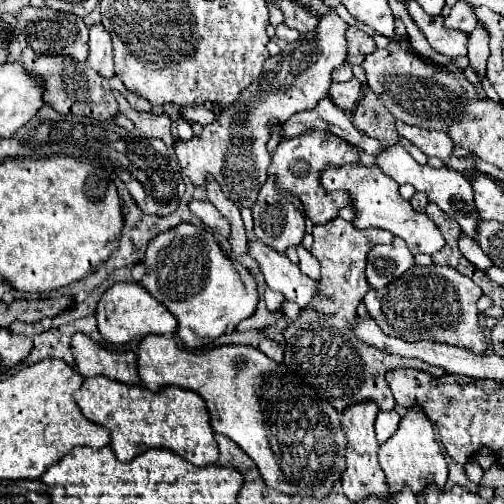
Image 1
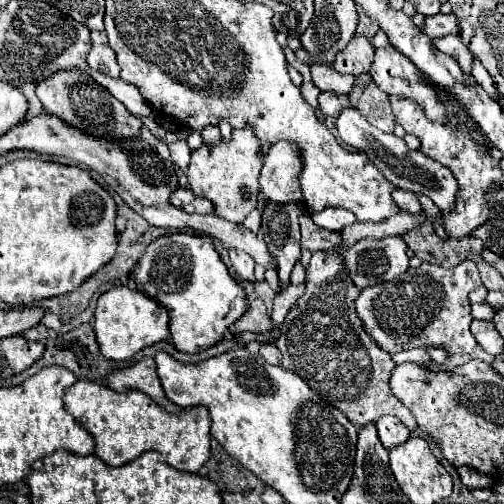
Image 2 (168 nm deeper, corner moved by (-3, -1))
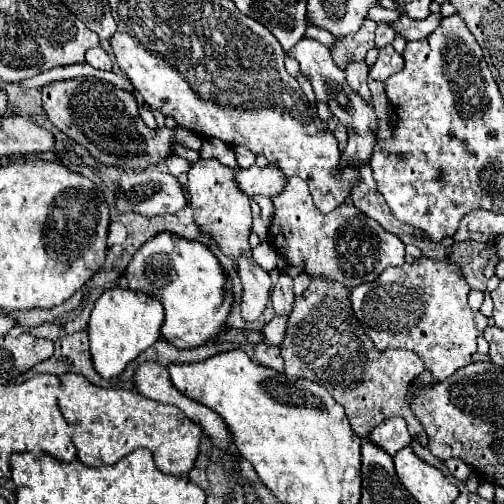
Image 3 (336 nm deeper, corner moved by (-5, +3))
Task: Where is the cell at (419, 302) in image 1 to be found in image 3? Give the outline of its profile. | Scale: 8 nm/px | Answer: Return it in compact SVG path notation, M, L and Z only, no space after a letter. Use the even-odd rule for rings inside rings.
M422 256L422 258L414 260L412 264L402 264L402 266L398 266L398 268L388 268L388 270L382 272L382 274L378 276L378 280L374 280L374 282L356 286L356 288L350 292L350 302L352 302L352 310L354 310L354 314L356 314L356 318L358 318L360 326L362 326L362 330L370 336L370 340L374 342L374 346L376 346L378 350L386 350L386 348L406 348L406 350L412 350L414 354L420 356L420 360L424 362L424 368L432 372L432 378L434 378L434 380L446 380L446 378L448 378L450 374L454 374L458 368L472 364L472 356L474 356L474 352L476 352L476 338L478 338L478 336L482 334L482 330L488 326L488 318L486 318L482 312L474 312L474 310L468 306L468 300L466 300L468 292L470 292L470 288L468 288L468 284L466 284L466 280L460 276L460 268L452 268L450 264L436 262L436 260L430 260L430 258Z

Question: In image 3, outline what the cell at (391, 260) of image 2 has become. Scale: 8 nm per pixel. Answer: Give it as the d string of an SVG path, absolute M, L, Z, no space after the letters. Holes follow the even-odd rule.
M298 176L286 178L284 190L272 196L272 204L274 216L272 224L268 226L268 242L274 246L278 256L282 256L290 266L304 264L304 274L308 274L308 278L322 278L326 282L338 282L348 288L356 288L358 284L376 280L386 268L404 264L404 244L394 234L386 232L376 220L364 216L358 208L350 204L340 204L340 208L328 214L320 212L312 202L308 184L304 184L304 180L300 180Z

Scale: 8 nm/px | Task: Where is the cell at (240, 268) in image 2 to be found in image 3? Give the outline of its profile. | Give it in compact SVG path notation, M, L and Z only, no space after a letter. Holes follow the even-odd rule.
M256 262L240 264L238 276L242 282L242 320L254 322L262 316L268 300L270 300L270 276Z

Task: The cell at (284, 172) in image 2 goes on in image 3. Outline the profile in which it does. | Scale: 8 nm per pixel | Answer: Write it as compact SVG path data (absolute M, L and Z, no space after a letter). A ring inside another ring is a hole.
M268 164L266 168L258 168L252 166L248 170L238 170L234 174L236 186L240 192L244 192L246 196L276 196L276 192L280 192L282 184L284 184L284 174L276 172L272 168L272 164Z

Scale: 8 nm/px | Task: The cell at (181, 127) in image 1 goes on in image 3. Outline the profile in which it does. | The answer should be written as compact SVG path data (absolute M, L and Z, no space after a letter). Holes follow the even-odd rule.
M172 154L172 156L166 160L166 166L168 166L168 172L170 172L170 174L174 174L176 178L180 178L180 174L186 174L186 172L188 172L190 160Z

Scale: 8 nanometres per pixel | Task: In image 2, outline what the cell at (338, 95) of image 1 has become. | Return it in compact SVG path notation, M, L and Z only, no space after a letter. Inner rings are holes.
M322 92L318 96L318 104L320 104L320 110L326 116L338 116L340 110L350 104L350 98L348 96L338 96L334 92Z

